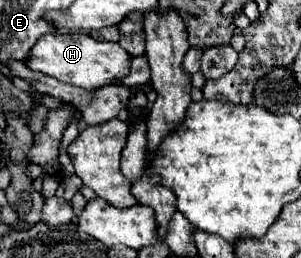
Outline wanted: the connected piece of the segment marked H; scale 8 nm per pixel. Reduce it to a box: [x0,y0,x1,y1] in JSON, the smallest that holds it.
[24,31,132,89]

